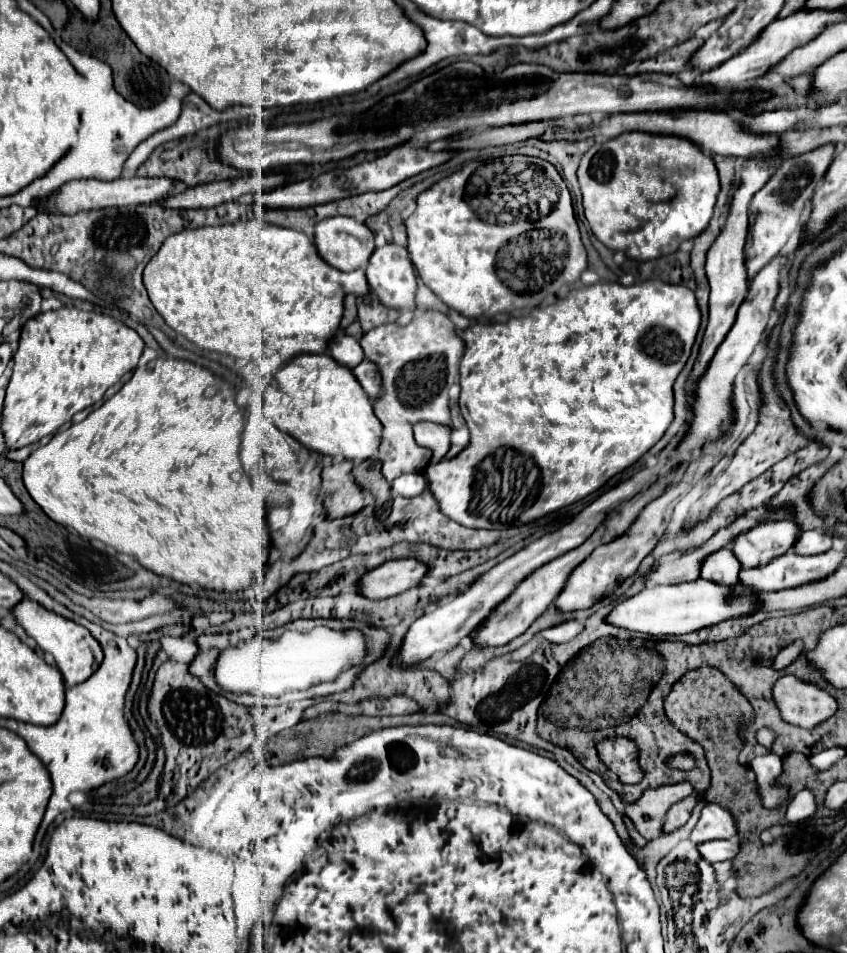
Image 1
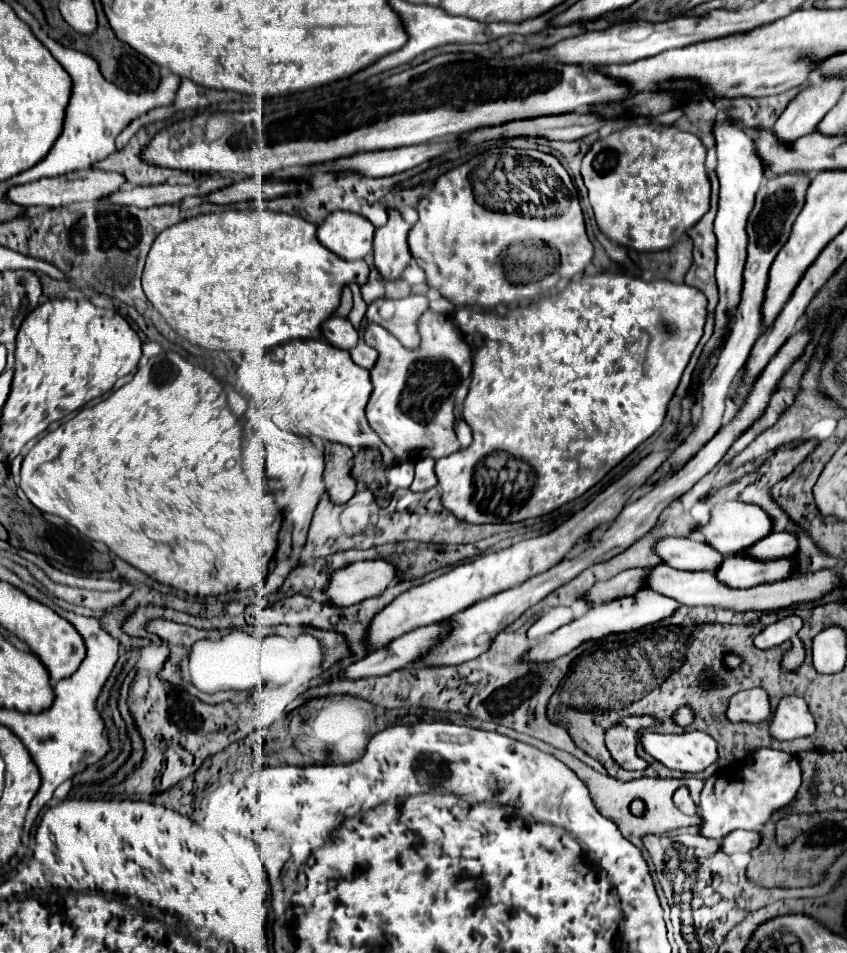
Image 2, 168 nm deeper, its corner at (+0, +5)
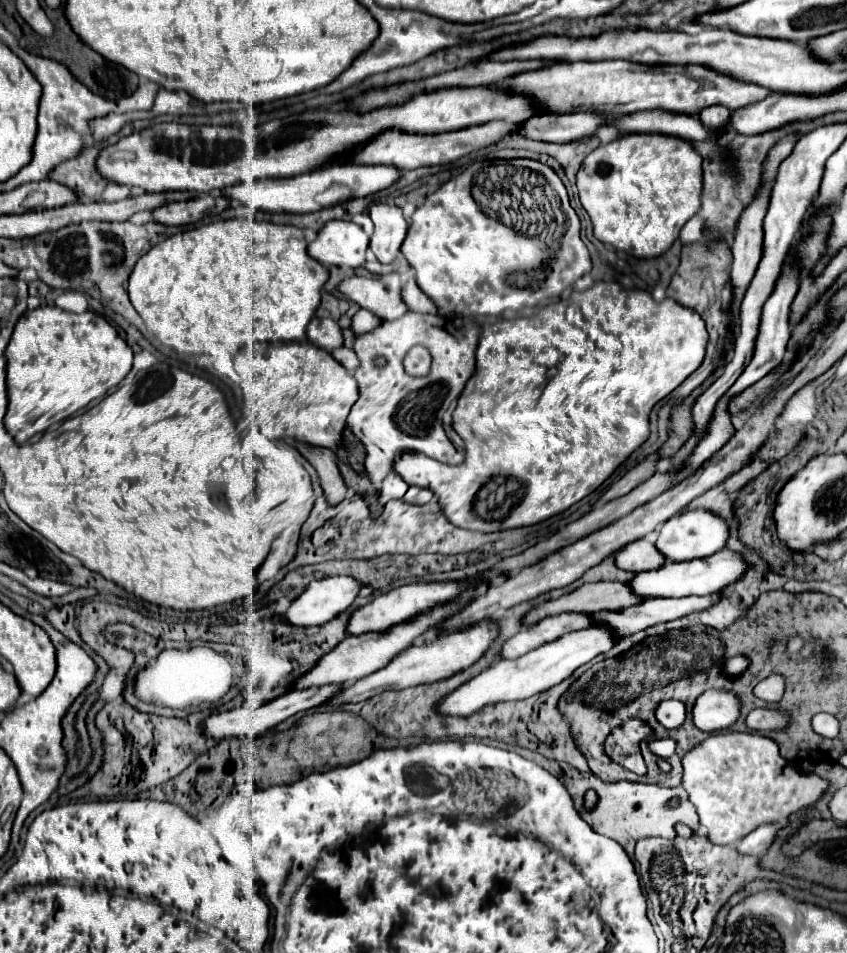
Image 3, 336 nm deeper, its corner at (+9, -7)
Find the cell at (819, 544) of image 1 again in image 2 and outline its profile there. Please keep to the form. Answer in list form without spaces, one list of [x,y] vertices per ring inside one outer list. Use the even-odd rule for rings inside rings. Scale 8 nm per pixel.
[[[771,532],[769,536],[765,536],[765,540],[753,544],[749,550],[745,548],[745,552],[741,552],[741,554],[751,558],[751,560],[769,562],[769,560],[777,560],[777,558],[789,558],[795,552],[797,552],[797,538],[795,538],[795,534]]]

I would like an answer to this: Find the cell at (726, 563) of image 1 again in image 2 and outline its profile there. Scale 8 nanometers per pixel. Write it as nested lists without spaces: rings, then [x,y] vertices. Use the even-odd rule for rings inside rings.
[[[659,538],[653,546],[661,562],[679,570],[709,570],[717,572],[721,566],[721,554],[713,550],[701,538]]]

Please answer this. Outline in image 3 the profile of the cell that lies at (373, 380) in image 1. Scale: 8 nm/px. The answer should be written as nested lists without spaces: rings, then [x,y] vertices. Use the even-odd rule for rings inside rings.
[[[342,346],[342,348],[336,348],[334,352],[332,352],[332,356],[348,370],[348,372],[354,372],[356,368],[358,368],[358,356],[354,354],[354,350],[352,348],[346,348],[346,346]]]

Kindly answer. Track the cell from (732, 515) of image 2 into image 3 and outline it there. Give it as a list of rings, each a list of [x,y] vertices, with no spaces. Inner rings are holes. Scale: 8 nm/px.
[[[688,510],[682,516],[672,518],[662,526],[656,546],[660,548],[660,552],[664,552],[664,556],[668,556],[668,560],[682,562],[682,560],[706,558],[724,550],[728,538],[730,538],[730,528],[724,518],[716,516],[710,510]]]

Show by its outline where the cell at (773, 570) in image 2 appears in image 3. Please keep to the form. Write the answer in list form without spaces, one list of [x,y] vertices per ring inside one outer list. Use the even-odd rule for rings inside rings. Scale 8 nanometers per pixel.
[[[712,592],[708,596],[684,596],[684,598],[652,598],[652,600],[646,600],[644,604],[638,604],[636,608],[628,608],[624,612],[598,612],[598,614],[592,614],[596,616],[596,624],[612,624],[612,630],[618,634],[618,636],[630,636],[638,630],[644,630],[648,626],[654,626],[654,624],[660,624],[660,622],[670,622],[670,620],[678,620],[678,618],[684,618],[692,612],[702,612],[706,608],[710,608],[712,604],[716,604],[720,600],[720,592]]]

